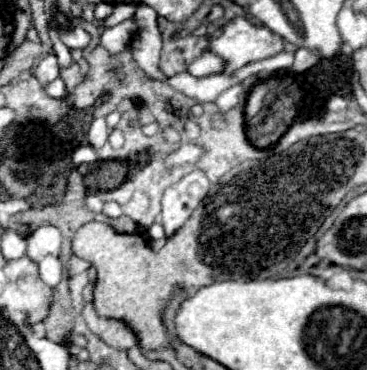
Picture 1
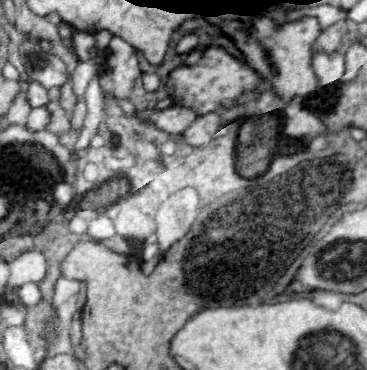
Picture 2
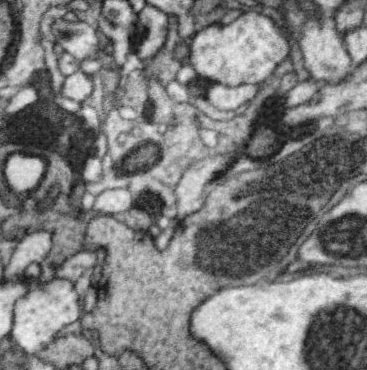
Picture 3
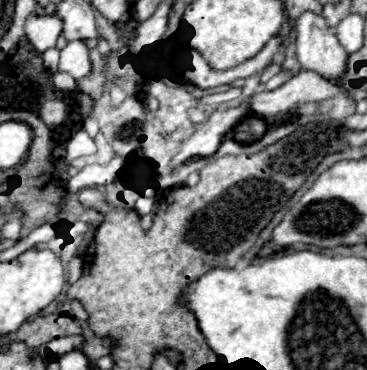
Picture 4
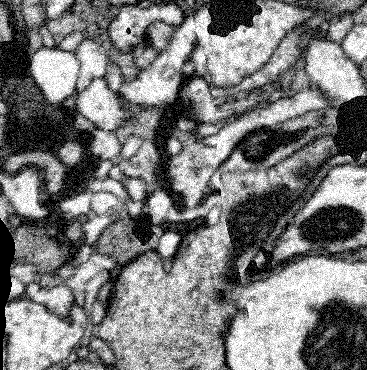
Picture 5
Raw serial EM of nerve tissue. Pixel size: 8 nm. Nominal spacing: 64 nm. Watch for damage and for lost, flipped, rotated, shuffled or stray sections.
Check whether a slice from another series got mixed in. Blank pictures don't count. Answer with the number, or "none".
none

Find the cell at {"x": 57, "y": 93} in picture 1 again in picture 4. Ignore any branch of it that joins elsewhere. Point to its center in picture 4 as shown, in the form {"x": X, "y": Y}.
{"x": 75, "y": 59}

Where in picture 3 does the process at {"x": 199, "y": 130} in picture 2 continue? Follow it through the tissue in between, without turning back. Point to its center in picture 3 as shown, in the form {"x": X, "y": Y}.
{"x": 229, "y": 99}

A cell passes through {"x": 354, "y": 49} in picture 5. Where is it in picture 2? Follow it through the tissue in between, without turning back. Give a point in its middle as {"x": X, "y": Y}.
{"x": 330, "y": 69}

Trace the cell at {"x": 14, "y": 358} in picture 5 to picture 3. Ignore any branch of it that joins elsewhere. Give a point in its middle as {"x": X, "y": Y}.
{"x": 46, "y": 311}

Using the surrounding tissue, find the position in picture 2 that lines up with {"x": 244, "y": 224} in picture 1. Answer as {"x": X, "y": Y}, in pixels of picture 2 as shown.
{"x": 232, "y": 249}

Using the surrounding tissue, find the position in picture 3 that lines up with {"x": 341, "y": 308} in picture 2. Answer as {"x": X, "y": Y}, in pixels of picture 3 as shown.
{"x": 353, "y": 283}

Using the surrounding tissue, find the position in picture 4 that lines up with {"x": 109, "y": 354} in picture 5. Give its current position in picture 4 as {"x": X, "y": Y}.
{"x": 86, "y": 314}

